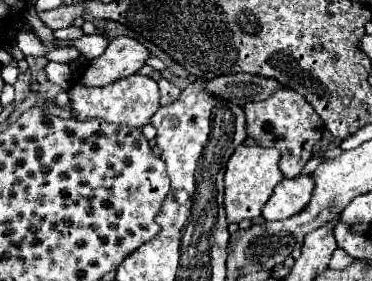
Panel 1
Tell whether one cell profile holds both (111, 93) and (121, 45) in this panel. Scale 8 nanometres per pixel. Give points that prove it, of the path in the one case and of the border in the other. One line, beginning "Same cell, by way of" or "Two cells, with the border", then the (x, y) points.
Two cells, with the border (81, 71), (83, 73), (83, 83), (95, 87), (105, 86), (116, 80), (121, 80), (138, 73)

